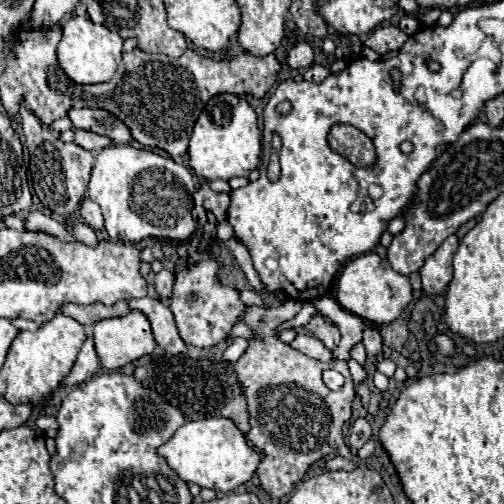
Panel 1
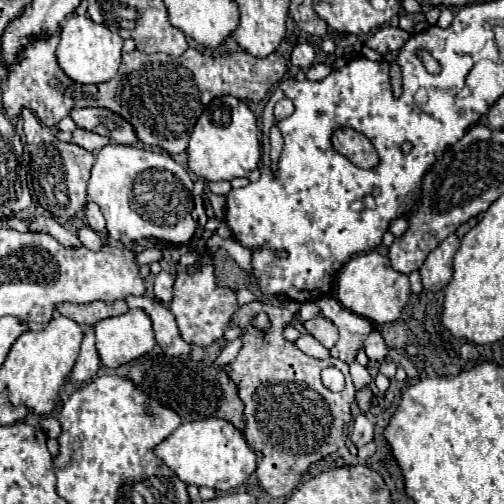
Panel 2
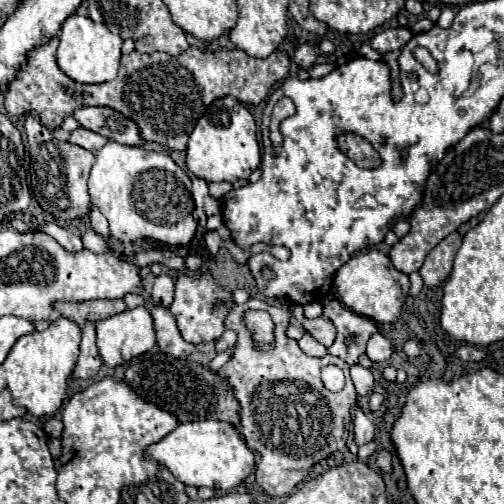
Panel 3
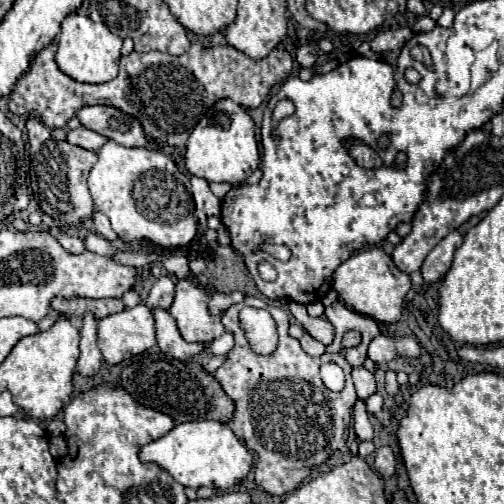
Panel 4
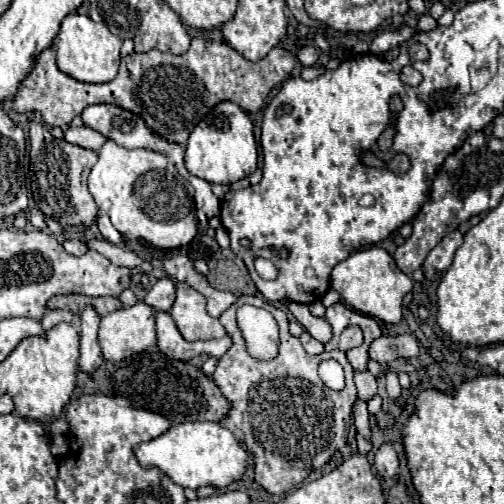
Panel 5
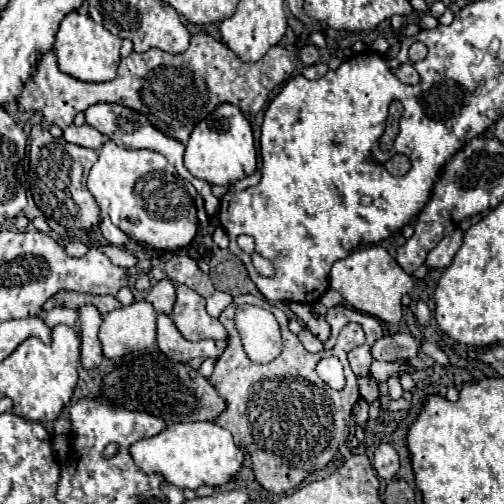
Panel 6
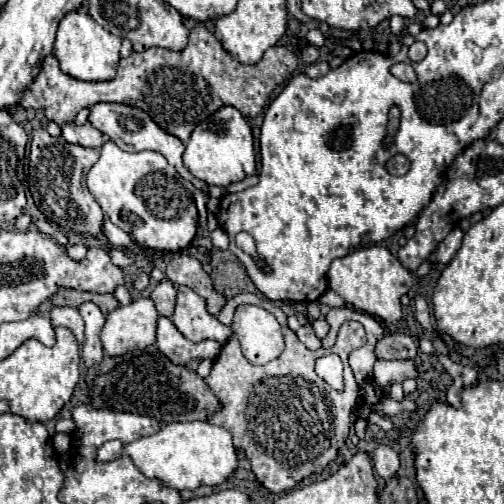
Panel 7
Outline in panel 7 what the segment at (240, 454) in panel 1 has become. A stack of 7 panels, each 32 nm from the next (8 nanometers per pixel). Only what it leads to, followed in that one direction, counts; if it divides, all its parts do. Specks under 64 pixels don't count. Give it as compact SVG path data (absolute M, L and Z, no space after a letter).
M170 422L162 426L156 434L138 438L130 444L108 440L96 452L98 462L112 462L122 456L132 458L136 468L146 478L160 480L164 486L174 490L196 490L202 484L218 486L238 466L238 452L232 444L230 432L208 422Z

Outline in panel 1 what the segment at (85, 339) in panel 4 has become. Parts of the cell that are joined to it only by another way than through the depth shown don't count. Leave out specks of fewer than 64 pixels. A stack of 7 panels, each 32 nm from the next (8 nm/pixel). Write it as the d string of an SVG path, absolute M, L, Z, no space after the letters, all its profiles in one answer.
M88 334L88 338L82 344L82 350L78 352L78 358L76 358L70 374L66 376L66 380L62 384L72 386L72 384L86 382L96 374L98 368L100 368L100 362L98 362L98 356L94 350L94 340L92 340L92 334Z

